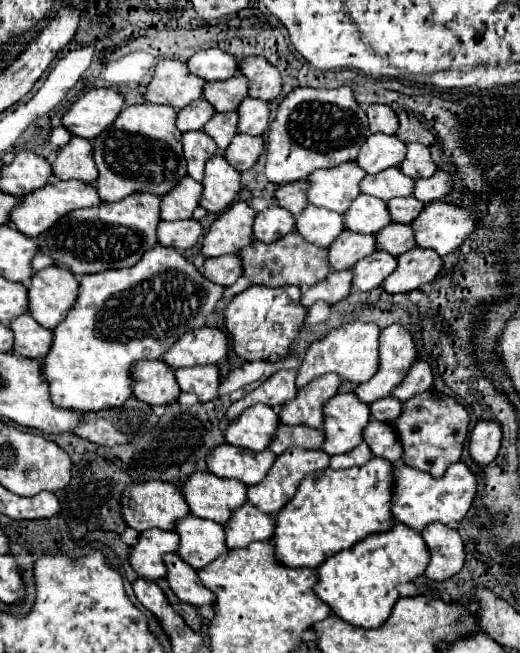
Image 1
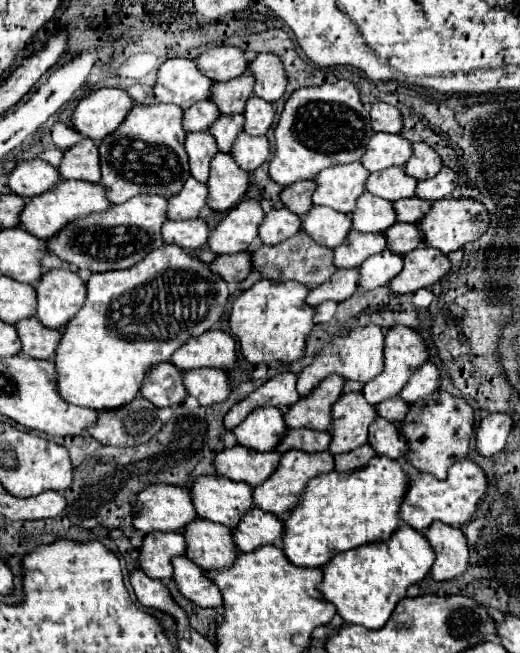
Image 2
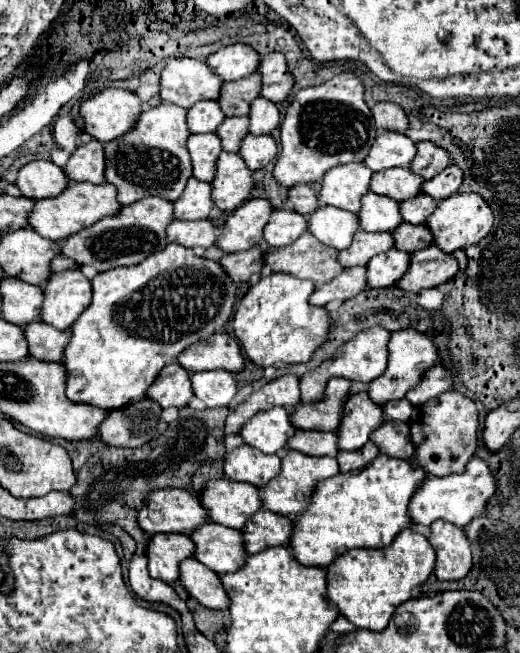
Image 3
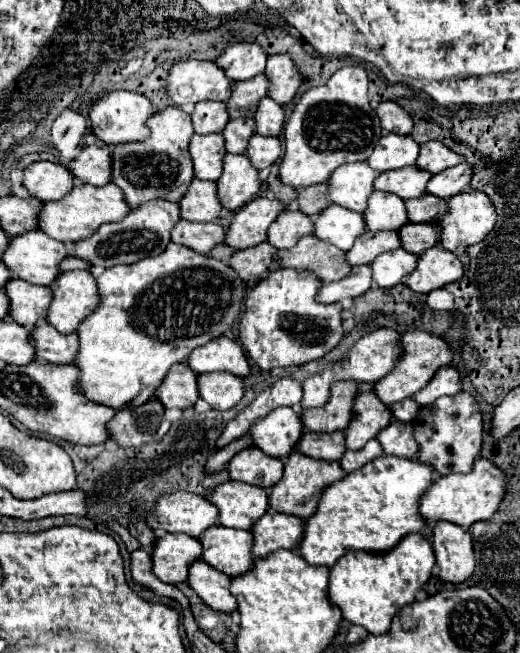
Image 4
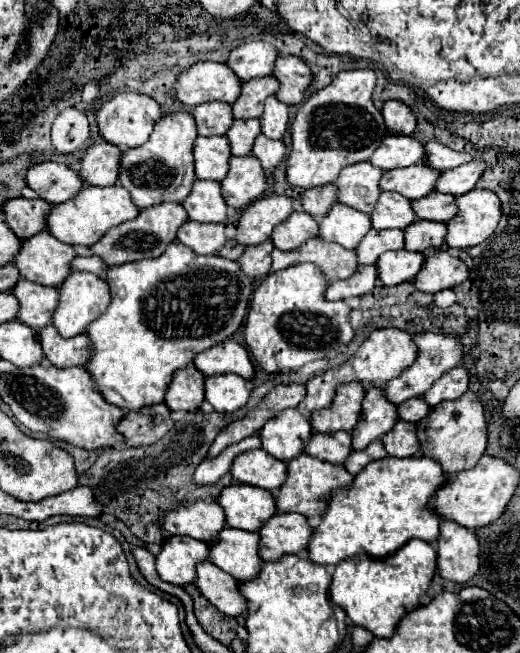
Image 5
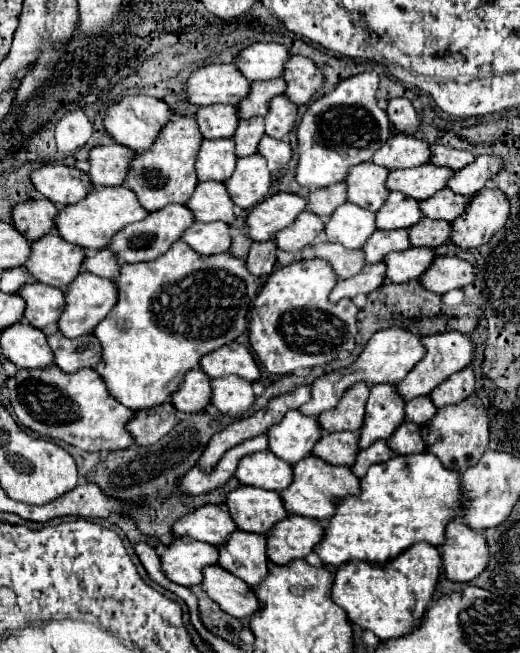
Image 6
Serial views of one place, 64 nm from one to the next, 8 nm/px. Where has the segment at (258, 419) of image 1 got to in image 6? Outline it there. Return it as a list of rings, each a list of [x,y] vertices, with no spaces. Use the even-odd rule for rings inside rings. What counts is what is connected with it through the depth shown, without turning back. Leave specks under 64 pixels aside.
[[[298,410],[286,412],[284,420],[272,424],[266,432],[268,448],[278,458],[288,464],[296,464],[298,460],[312,454],[312,446],[320,438],[320,426],[316,418],[304,416]]]

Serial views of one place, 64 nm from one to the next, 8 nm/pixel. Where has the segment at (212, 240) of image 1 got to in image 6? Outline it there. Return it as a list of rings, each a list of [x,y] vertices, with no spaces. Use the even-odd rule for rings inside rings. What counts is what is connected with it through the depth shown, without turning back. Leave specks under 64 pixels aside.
[[[272,194],[256,204],[246,218],[246,236],[254,242],[274,240],[274,234],[306,210],[306,198],[298,194]]]

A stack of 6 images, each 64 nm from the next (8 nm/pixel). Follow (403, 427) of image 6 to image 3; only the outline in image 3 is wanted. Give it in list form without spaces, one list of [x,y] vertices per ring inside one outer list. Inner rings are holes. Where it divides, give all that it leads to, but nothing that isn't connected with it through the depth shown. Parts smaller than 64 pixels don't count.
[[[386,420],[376,432],[372,432],[370,440],[386,456],[410,460],[414,454],[414,444],[410,440],[410,430],[408,430],[406,422]]]

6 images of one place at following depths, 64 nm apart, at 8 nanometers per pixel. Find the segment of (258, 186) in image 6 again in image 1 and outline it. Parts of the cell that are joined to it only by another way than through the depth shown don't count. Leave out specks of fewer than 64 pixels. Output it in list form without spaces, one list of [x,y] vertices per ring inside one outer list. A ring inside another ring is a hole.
[[[214,154],[204,168],[200,206],[208,212],[224,212],[240,192],[240,172],[236,172],[222,154]]]

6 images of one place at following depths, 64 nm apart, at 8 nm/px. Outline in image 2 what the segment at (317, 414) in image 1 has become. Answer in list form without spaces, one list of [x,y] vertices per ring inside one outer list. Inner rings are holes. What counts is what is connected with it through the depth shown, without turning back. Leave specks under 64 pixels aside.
[[[328,376],[328,380],[322,380],[310,396],[302,396],[284,412],[284,422],[288,428],[328,430],[332,420],[332,404],[340,398],[342,386],[342,376]]]

